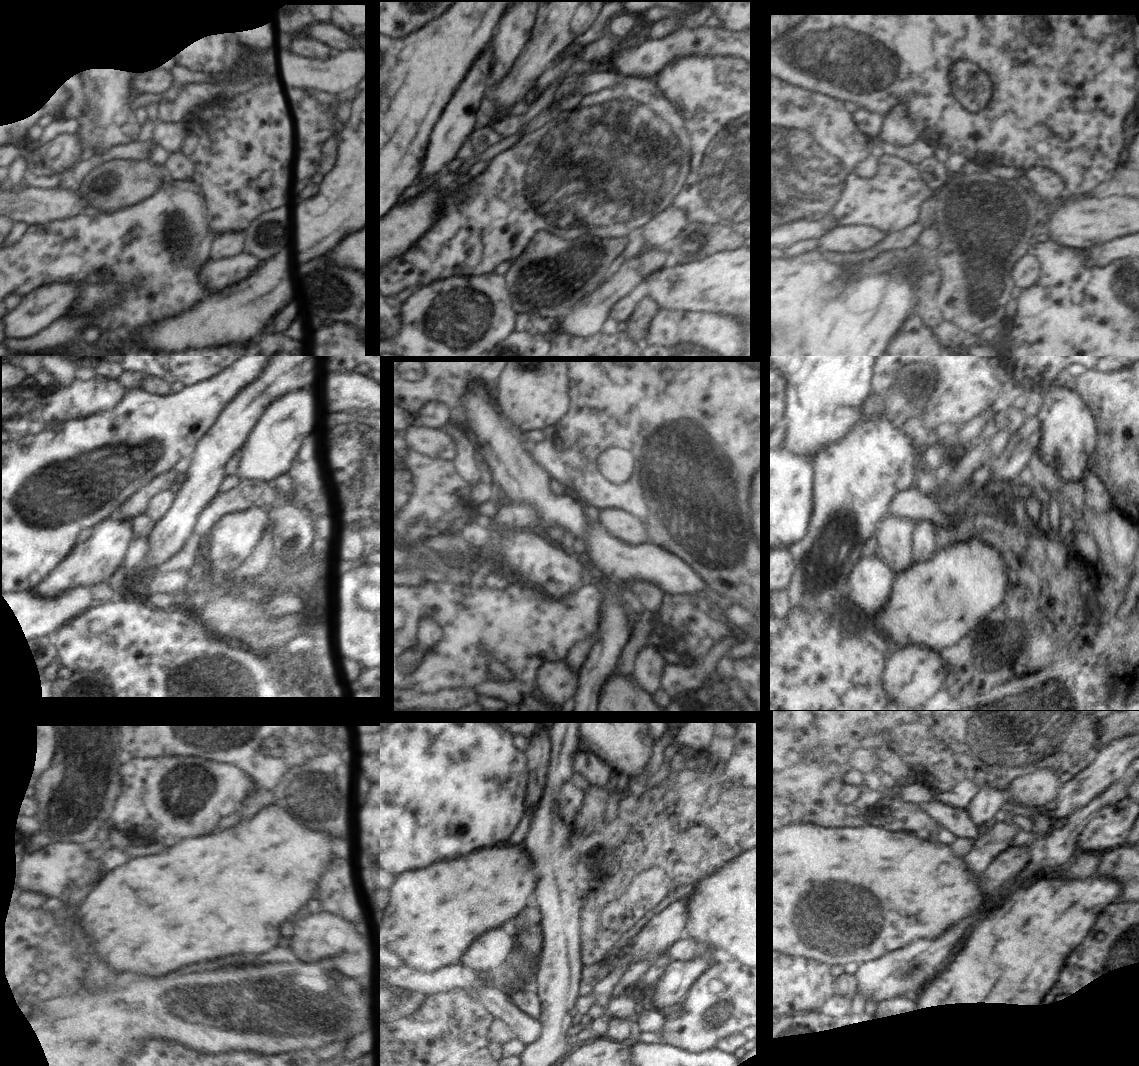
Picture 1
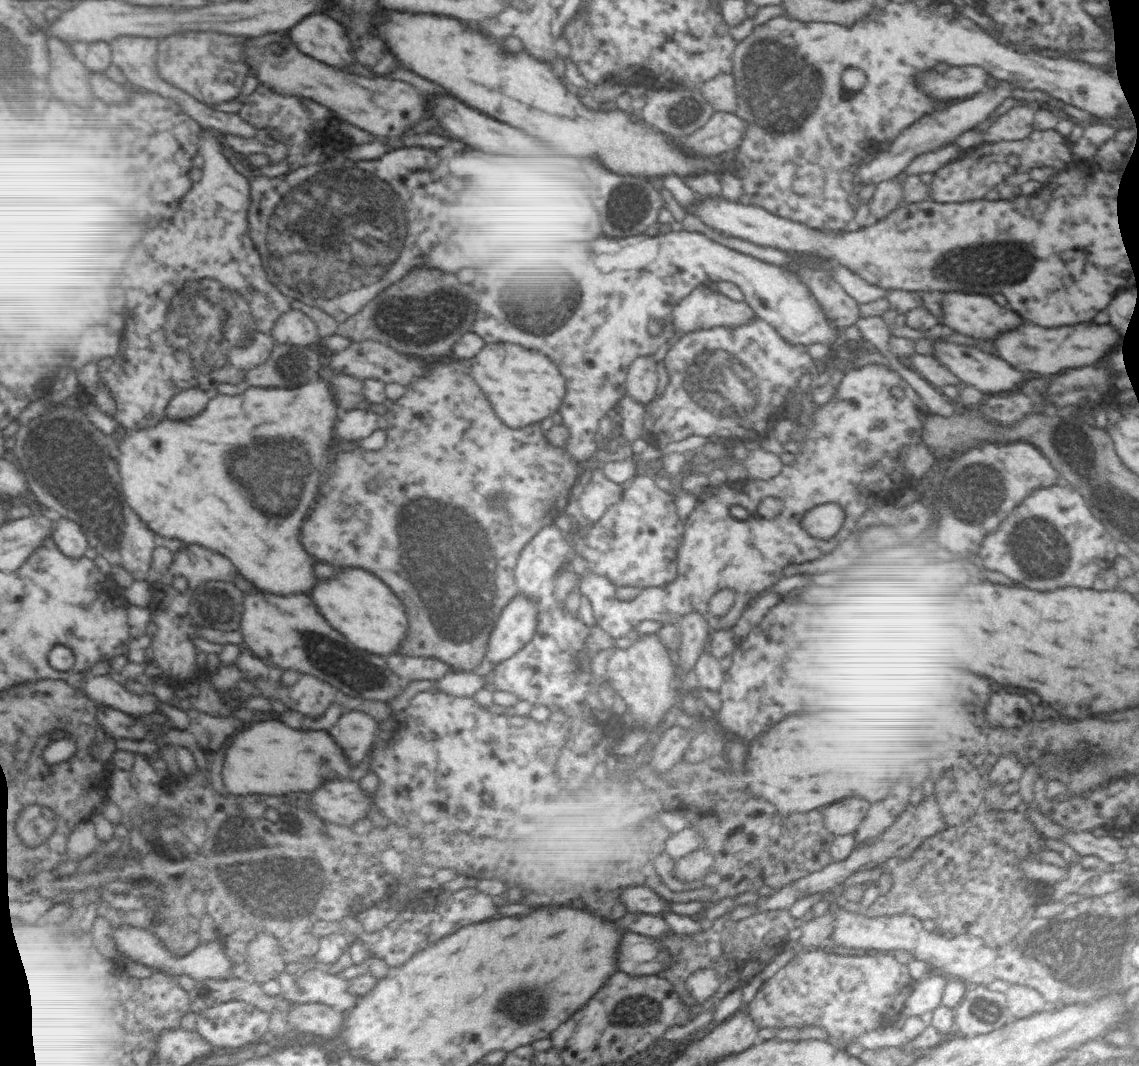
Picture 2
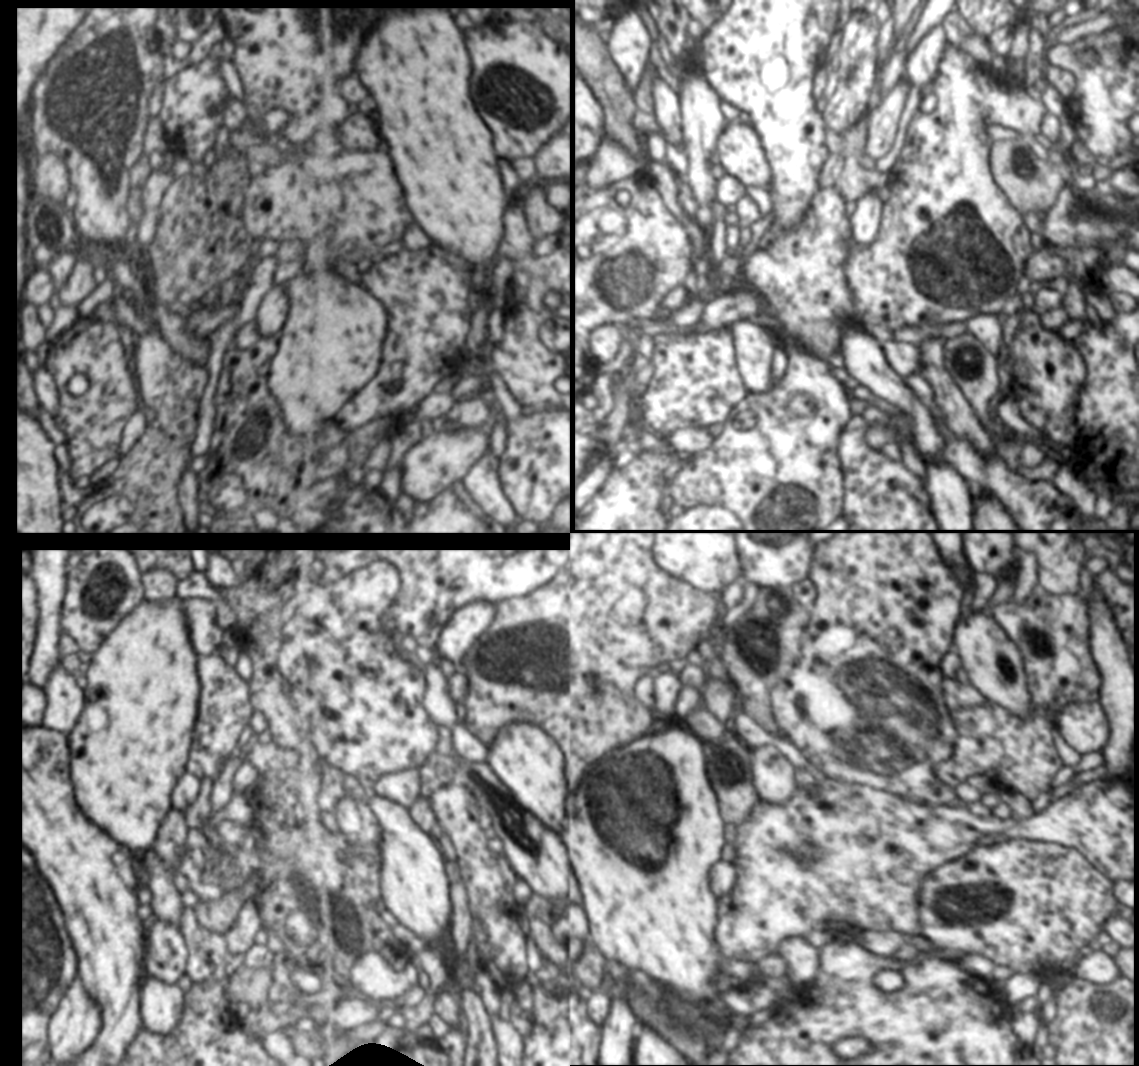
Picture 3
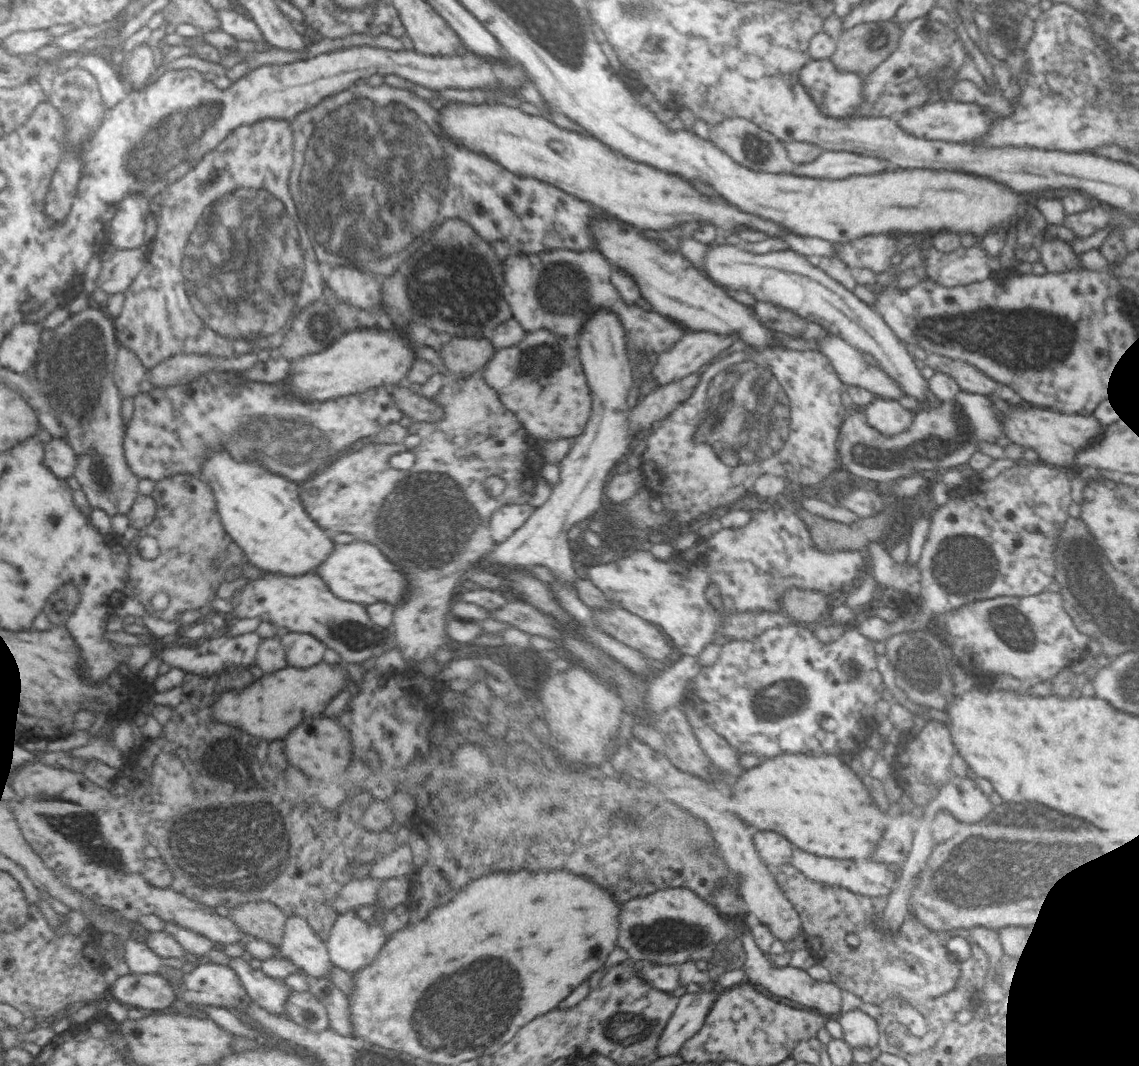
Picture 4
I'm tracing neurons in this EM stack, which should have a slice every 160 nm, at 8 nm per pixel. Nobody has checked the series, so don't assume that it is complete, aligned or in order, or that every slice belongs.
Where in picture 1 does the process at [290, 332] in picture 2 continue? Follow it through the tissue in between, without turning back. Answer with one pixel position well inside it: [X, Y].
[661, 228]

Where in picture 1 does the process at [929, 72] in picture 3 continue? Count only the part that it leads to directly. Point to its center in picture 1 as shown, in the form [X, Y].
[48, 301]

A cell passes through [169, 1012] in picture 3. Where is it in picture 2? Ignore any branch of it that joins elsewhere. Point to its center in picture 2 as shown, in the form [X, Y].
[177, 1048]

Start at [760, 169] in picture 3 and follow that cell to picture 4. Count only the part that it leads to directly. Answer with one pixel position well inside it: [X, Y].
[1054, 435]

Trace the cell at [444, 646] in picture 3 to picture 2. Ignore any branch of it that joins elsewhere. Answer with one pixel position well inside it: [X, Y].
[517, 620]

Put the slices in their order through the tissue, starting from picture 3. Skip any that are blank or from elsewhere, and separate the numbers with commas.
3, 2, 1, 4

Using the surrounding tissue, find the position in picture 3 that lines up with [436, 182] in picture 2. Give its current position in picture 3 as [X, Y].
[914, 621]

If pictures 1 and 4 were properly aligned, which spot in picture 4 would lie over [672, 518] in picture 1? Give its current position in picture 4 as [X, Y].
[455, 539]

